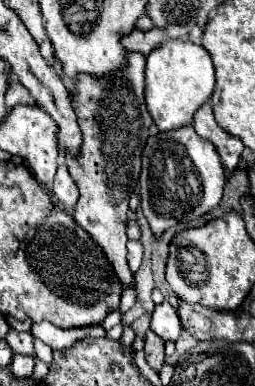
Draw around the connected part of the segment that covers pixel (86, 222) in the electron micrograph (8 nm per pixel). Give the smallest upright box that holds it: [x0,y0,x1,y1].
[67,53,153,291]

